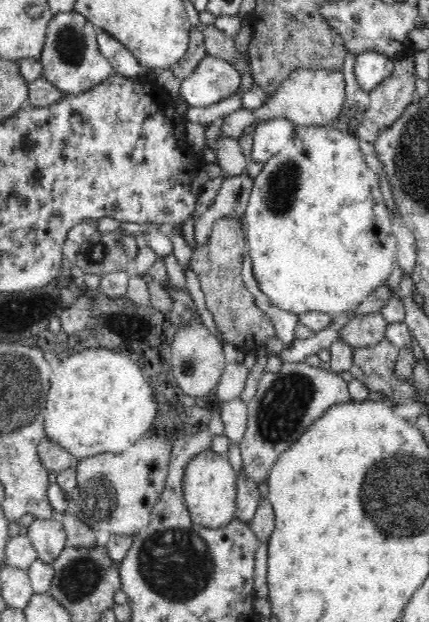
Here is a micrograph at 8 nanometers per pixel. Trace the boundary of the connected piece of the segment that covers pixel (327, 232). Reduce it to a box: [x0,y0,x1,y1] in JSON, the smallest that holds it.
[243,125,399,316]

